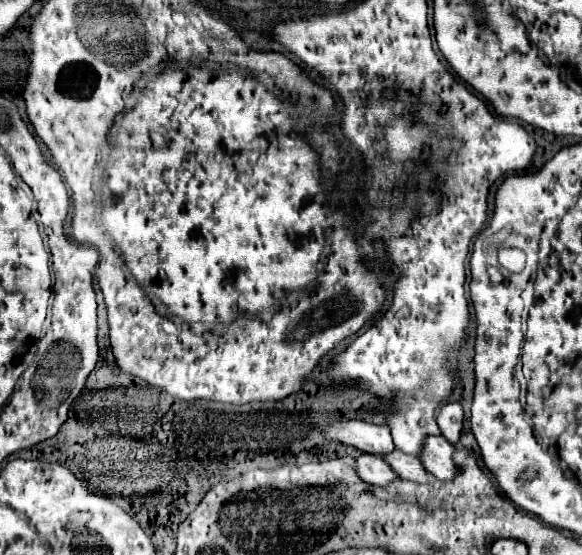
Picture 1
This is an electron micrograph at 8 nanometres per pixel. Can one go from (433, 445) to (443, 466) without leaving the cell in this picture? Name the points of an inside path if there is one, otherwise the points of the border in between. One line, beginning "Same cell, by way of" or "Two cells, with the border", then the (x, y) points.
Same cell, by way of (443, 455)

